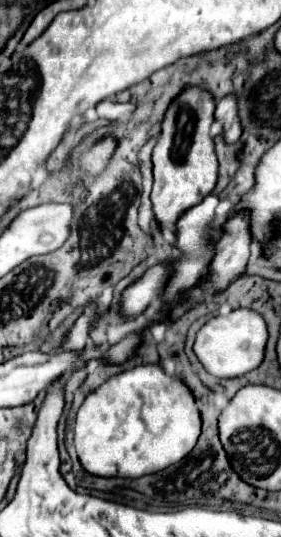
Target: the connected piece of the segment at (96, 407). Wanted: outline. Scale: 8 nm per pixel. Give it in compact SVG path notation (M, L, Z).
M139 364L111 376L105 384L93 390L81 404L75 420L75 448L81 466L95 476L139 478L159 472L175 458L185 458L201 434L201 414L191 388L175 376L163 372L159 364Z

